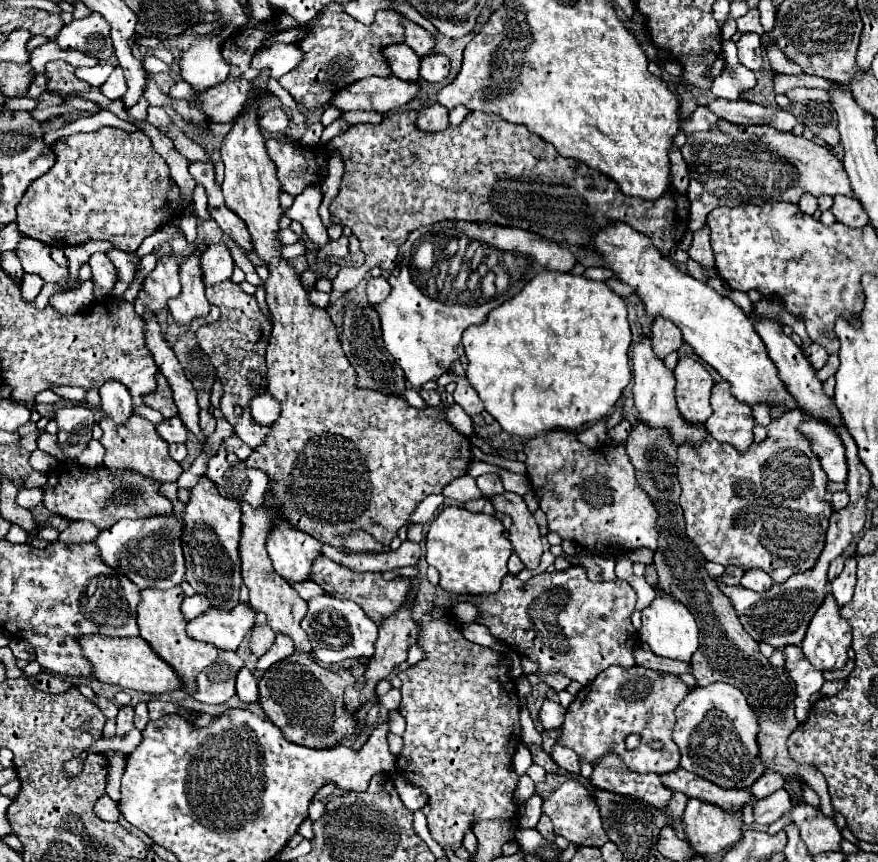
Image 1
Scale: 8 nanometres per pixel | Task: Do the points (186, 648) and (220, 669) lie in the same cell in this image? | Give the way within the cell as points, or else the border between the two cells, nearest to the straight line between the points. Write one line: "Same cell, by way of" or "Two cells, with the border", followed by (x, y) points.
Two cells, with the border (191, 695), (196, 690), (197, 676), (205, 668), (211, 667), (215, 660), (218, 660), (220, 651)

